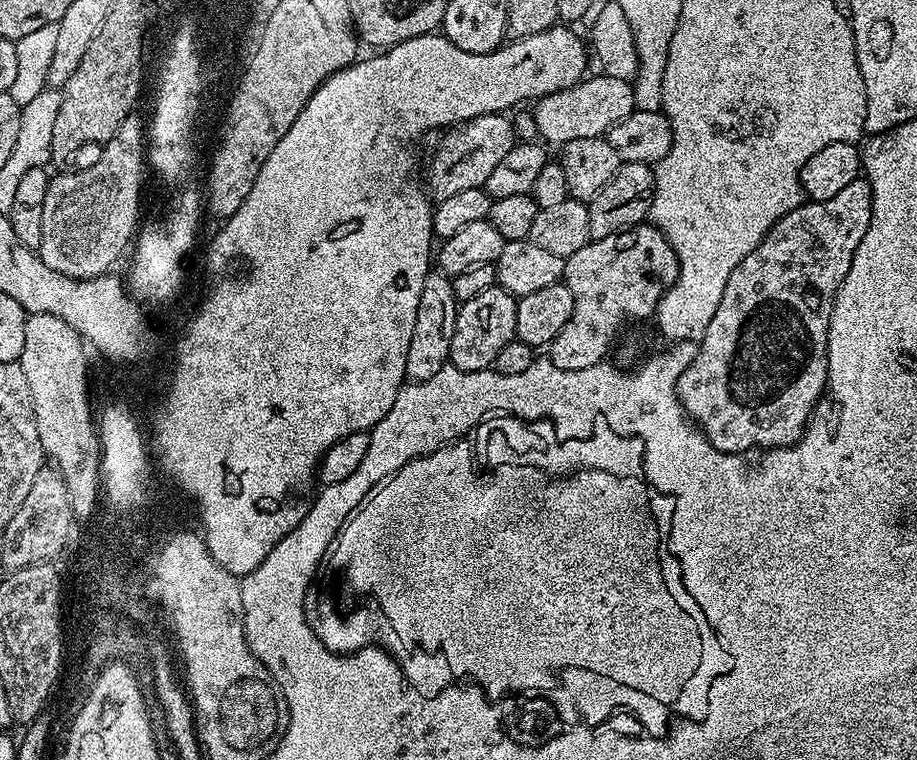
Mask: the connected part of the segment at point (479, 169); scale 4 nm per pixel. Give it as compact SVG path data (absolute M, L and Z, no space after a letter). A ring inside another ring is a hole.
M491 112L485 116L468 120L464 124L457 124L447 129L441 136L444 137L441 138L440 145L437 146L436 153L433 154L432 161L428 164L428 180L426 176L427 191L437 201L450 198L450 194L458 194L462 190L483 188L491 171L498 166L498 162L502 162L502 158L506 158L506 154L510 154L513 144L517 143L511 119L499 112Z

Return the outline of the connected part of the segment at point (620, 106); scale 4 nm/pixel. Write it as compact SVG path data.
M603 74L591 76L578 81L574 86L563 88L549 96L541 96L535 101L536 130L541 141L563 146L574 142L574 138L604 136L636 108L629 81Z

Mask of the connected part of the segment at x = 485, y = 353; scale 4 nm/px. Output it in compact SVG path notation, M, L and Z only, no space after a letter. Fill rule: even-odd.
M493 286L482 290L482 294L474 294L474 298L463 301L457 307L454 334L450 338L448 351L451 367L467 372L482 372L495 365L502 346L516 339L516 301L517 297L505 288Z

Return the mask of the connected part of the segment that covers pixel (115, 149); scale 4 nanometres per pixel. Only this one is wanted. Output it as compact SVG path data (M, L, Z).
M133 114L127 116L118 126L118 130L111 136L109 140L105 140L99 149L100 157L93 164L88 164L85 168L80 168L77 172L68 172L72 170L64 170L61 176L53 175L48 181L48 189L46 190L46 198L43 203L42 211L42 236L41 244L38 249L38 255L42 258L42 262L46 262L46 266L50 266L50 270L58 270L58 274L66 274L73 276L75 280L85 280L91 276L101 276L109 271L108 268L120 255L129 247L130 241L136 236L138 225L141 223L140 218L140 195L144 192L144 172L146 174L146 124L140 121L139 115Z

